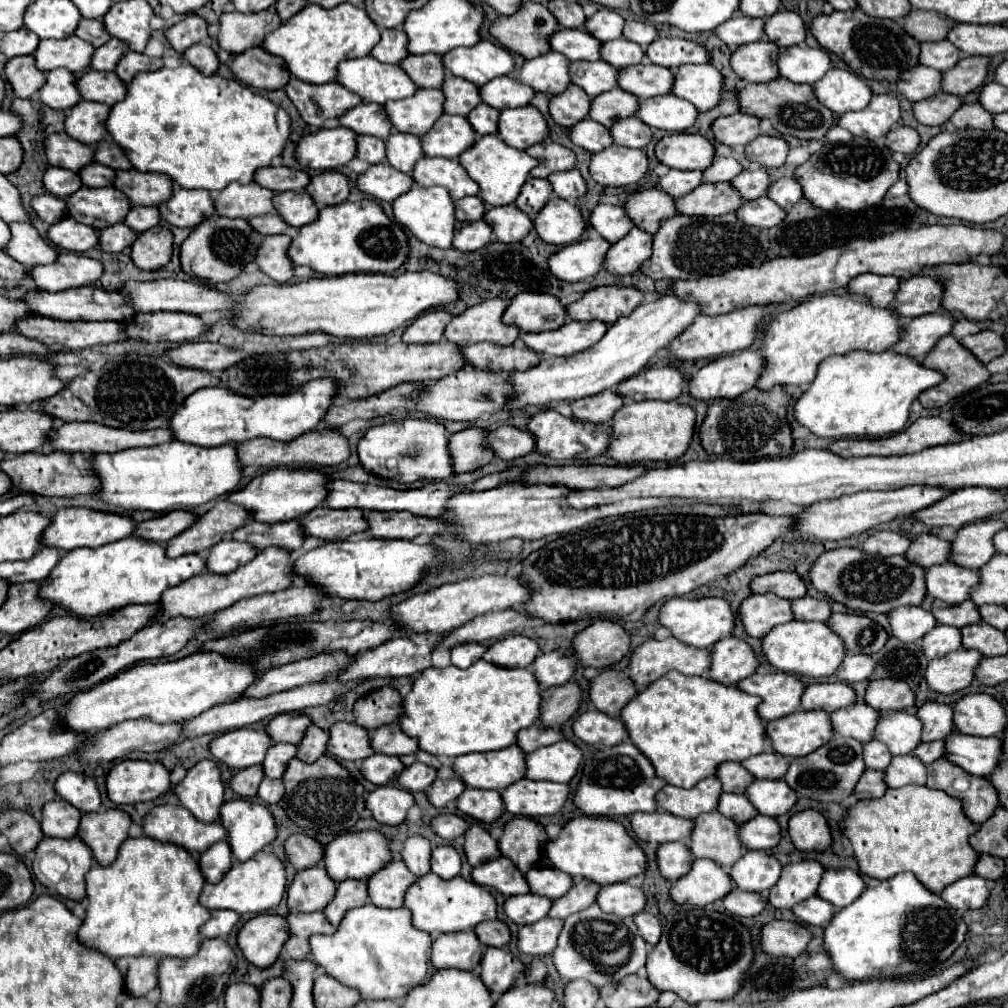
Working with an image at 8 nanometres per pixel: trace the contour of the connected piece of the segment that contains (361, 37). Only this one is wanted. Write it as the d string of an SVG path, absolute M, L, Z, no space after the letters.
M344 2L332 10L308 4L292 20L284 22L274 34L270 34L262 46L270 54L280 56L292 76L310 84L324 84L336 78L338 64L342 60L368 56L378 42L380 42L380 30L366 14L366 10L362 6Z

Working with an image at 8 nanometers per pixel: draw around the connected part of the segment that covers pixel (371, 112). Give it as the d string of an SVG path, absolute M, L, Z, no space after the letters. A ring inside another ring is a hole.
M358 104L340 118L340 124L356 134L374 134L382 140L386 140L392 132L390 118L380 104Z

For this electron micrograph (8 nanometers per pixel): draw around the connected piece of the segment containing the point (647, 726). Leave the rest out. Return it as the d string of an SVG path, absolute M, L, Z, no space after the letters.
M670 672L670 676L662 676L662 680L656 680L652 686L638 692L638 696L624 706L622 722L630 732L630 740L650 758L660 778L672 786L694 788L694 784L700 780L714 776L722 762L742 762L754 754L770 750L766 726L758 716L758 704L758 696L746 694L738 686L726 686L710 678Z

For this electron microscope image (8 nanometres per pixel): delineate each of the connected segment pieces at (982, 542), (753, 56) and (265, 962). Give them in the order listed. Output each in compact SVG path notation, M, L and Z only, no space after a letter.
M982 520L958 530L956 540L952 542L952 556L950 562L964 566L964 568L982 568L994 554L994 534L1004 530L1006 524L1000 520Z
M758 40L752 44L740 46L732 54L730 64L734 72L746 82L754 82L754 84L772 82L780 78L776 54L778 54L778 46L774 46L774 42Z
M260 914L242 926L238 932L238 946L248 962L258 968L268 968L278 960L288 936L290 930L284 916Z

